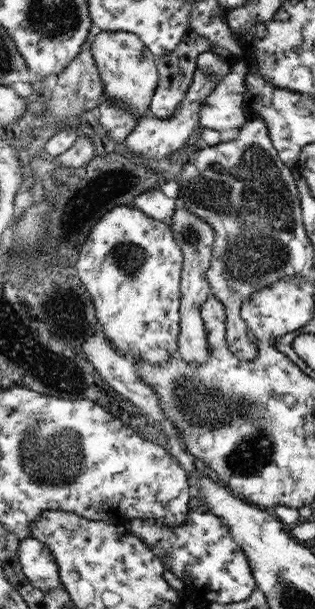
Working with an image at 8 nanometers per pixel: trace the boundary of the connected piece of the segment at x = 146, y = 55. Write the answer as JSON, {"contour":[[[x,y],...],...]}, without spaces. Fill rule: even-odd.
{"contour":[[[99,31],[93,38],[91,49],[107,100],[124,103],[134,113],[137,121],[148,115],[158,80],[156,56],[137,35],[124,31]]]}

